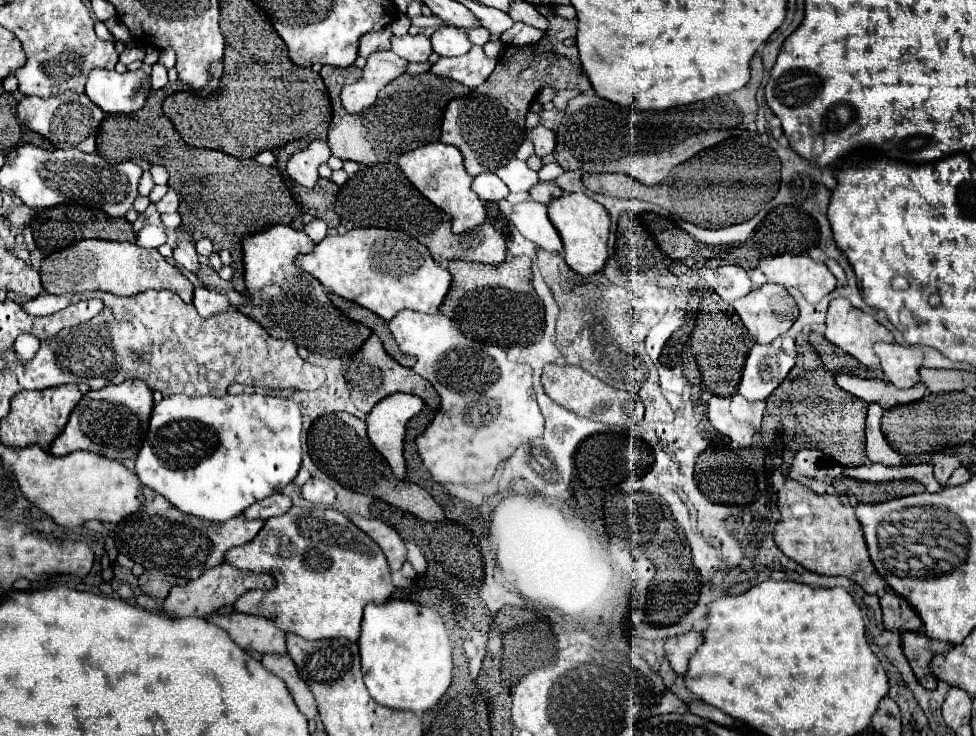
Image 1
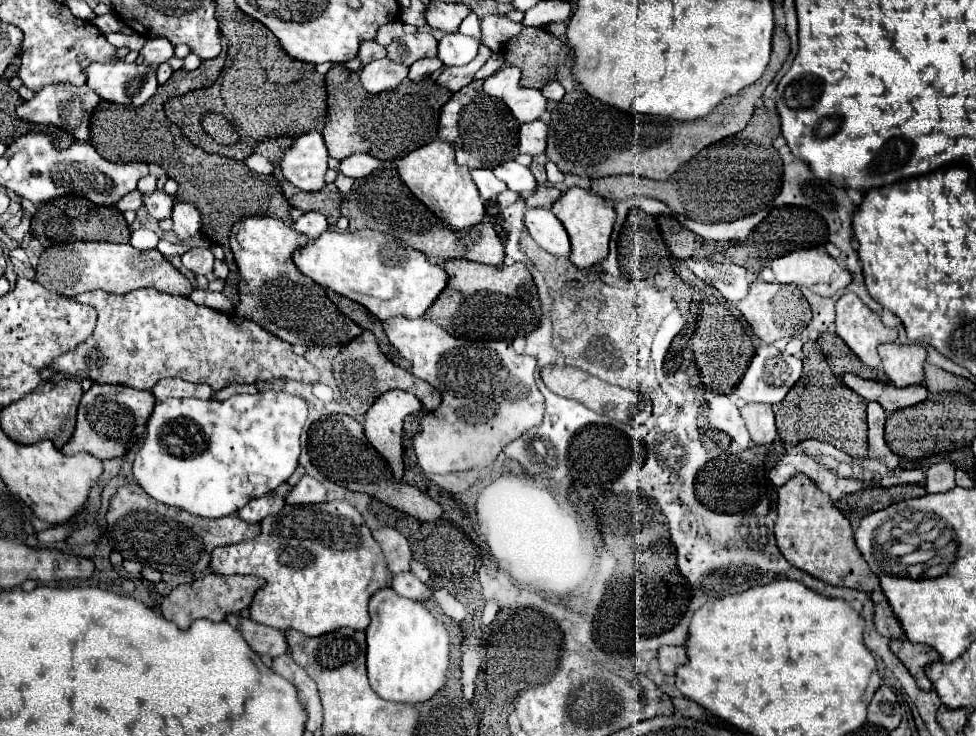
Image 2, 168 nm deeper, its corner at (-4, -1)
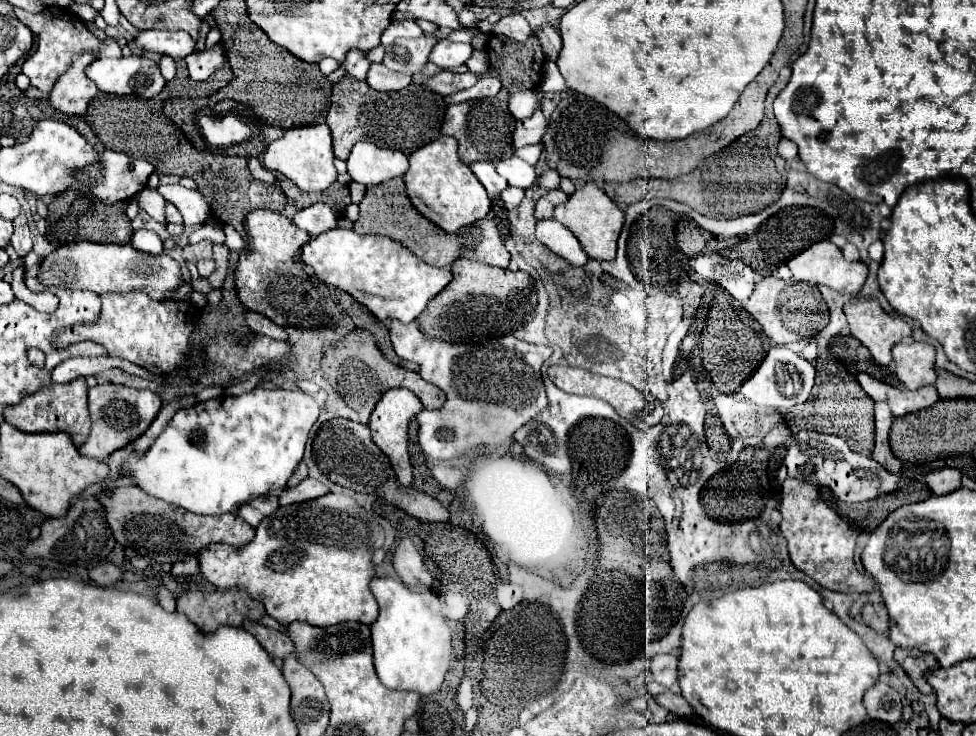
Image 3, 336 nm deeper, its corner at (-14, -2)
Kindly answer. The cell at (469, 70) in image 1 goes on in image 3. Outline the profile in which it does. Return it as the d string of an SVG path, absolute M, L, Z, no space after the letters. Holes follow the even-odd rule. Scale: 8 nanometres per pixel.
M441 71L439 75L431 77L425 87L439 93L439 95L453 95L457 91L463 91L463 89L469 89L473 87L475 83L479 81L479 77L471 71L465 71L465 73L451 73L451 71Z

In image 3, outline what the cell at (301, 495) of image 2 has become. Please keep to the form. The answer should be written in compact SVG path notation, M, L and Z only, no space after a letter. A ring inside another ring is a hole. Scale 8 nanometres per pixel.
M307 477L307 479L301 481L297 487L291 487L291 489L287 489L287 491L283 491L283 495L279 497L279 501L281 501L281 505L303 503L303 501L311 501L311 499L323 497L323 495L327 495L327 493L329 493L327 485L323 485L323 483L317 481L317 479Z

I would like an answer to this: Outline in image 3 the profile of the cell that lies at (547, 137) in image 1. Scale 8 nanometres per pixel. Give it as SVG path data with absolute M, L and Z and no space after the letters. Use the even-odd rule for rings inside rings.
M541 111L529 119L517 121L517 125L515 125L515 149L525 147L525 145L543 143L545 131L547 131L547 119Z

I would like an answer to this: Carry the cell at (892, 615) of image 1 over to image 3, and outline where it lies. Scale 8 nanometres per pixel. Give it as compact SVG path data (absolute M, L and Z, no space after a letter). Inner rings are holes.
M875 587L867 595L867 601L865 601L865 607L863 607L863 621L871 629L875 629L877 633L887 633L887 629L889 629L889 615L887 615L885 603L881 603L881 601L883 601L881 591Z

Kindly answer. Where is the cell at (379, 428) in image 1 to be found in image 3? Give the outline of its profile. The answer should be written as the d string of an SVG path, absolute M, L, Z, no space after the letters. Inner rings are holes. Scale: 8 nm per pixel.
M389 389L381 401L377 403L377 407L371 413L369 419L369 429L371 429L371 439L375 441L375 445L389 457L397 479L401 485L409 487L411 485L411 461L409 461L409 453L407 453L407 427L413 415L417 415L423 409L419 397L415 393L411 393L409 389Z

